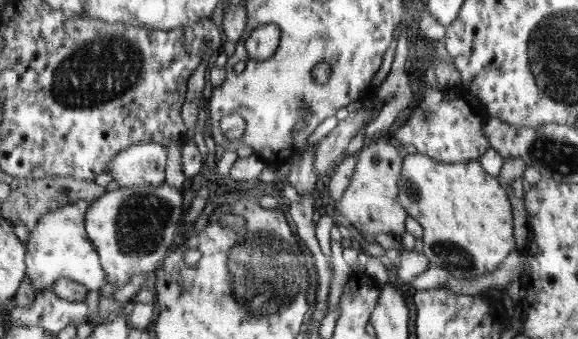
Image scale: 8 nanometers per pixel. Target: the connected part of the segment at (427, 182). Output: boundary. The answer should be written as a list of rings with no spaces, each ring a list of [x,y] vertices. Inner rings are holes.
[[[420,152],[408,154],[405,157],[399,189],[400,200],[409,216],[424,228],[423,254],[428,256],[433,266],[452,274],[458,270],[466,270],[472,278],[480,277],[499,268],[498,264],[514,248],[511,202],[506,198],[507,192],[496,182],[496,177],[490,176],[479,160],[448,164]]]

